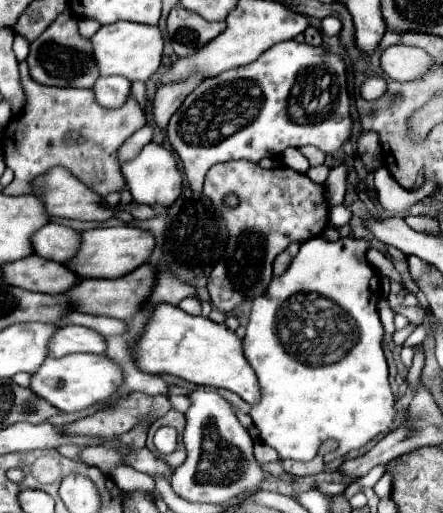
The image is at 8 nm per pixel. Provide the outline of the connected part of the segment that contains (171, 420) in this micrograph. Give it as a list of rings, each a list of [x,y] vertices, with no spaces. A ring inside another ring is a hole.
[[[169,411],[167,415],[163,415],[161,419],[157,419],[153,425],[151,425],[151,429],[149,429],[149,433],[147,433],[147,447],[159,457],[161,453],[153,447],[153,433],[159,429],[159,427],[163,427],[163,425],[169,425],[169,427],[175,427],[177,431],[179,431],[179,435],[181,435],[181,431],[183,431],[183,427],[185,427],[185,415],[183,413],[177,413],[177,411]]]

